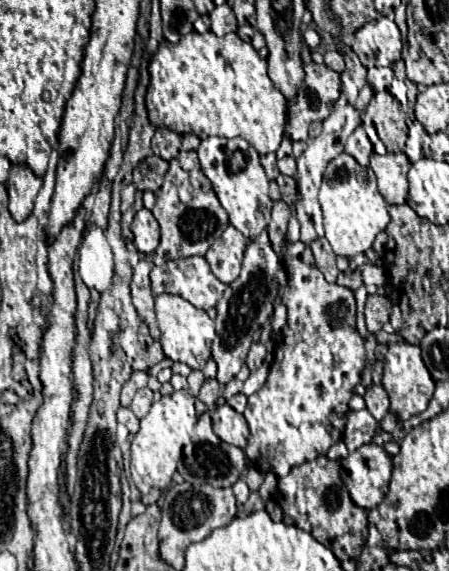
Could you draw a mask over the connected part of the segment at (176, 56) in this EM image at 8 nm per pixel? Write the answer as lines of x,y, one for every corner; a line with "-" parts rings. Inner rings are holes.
191,31
175,45
165,41
161,49
153,55
149,73
151,73
151,85
147,89
145,103
153,125
169,127
171,131
177,131
181,135
195,133
199,139
205,139
209,135
225,135
225,137
241,135
261,155
277,151
285,129
285,97
281,91
275,89
273,81
269,81
267,61
259,57
259,53
253,49
251,43
237,37
237,33
223,35
221,45
219,37
215,37
213,33
201,35
197,31

